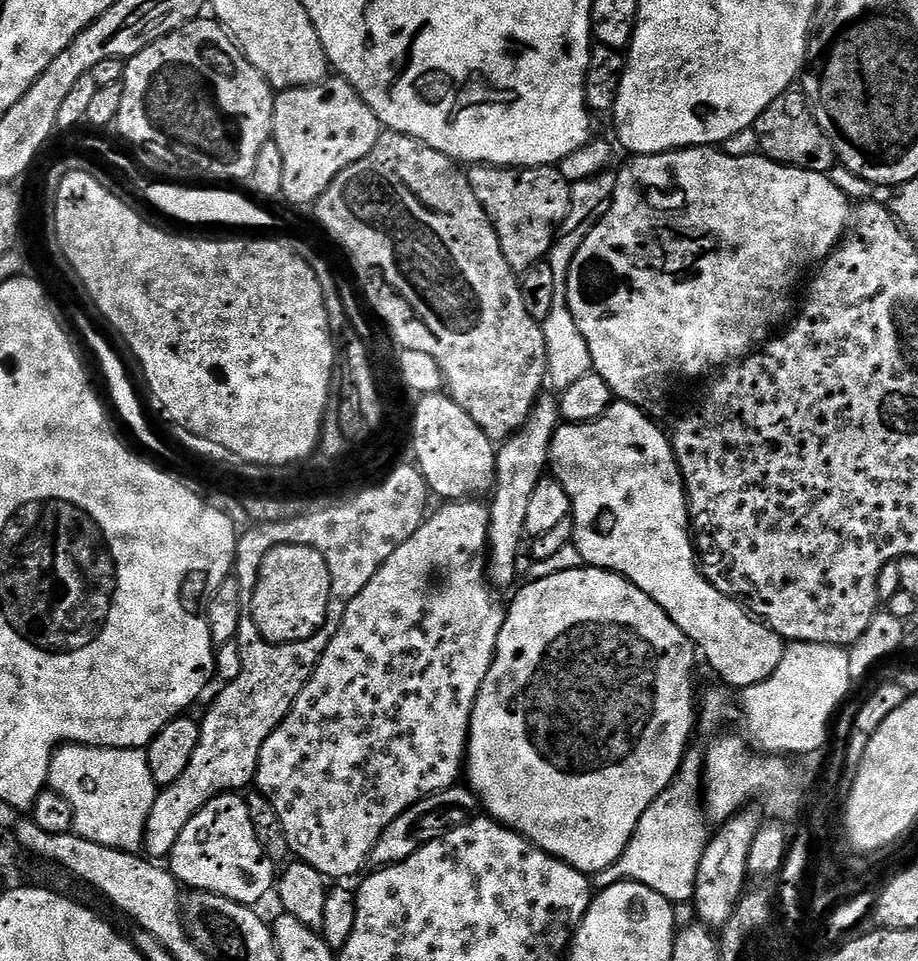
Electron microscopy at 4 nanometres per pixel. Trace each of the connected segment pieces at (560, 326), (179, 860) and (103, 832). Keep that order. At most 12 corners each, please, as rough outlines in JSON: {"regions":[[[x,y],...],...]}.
{"regions":[[[591,219],[557,235],[546,257],[554,307],[542,321],[546,384],[556,394],[593,371],[568,305],[570,262]],[[215,796],[174,842],[185,889],[249,906],[277,865],[247,799]],[[66,744],[48,767],[77,836],[136,852],[156,801],[143,748]]]}

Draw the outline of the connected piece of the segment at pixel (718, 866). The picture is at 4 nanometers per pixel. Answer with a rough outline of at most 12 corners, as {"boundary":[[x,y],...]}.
{"boundary":[[737,814],[711,833],[691,907],[723,930],[750,880],[756,816]]}

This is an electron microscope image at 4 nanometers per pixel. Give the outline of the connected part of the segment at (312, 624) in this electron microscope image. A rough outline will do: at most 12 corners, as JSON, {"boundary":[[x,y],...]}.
{"boundary":[[272,548],[250,611],[269,644],[301,644],[326,622],[319,548]]}

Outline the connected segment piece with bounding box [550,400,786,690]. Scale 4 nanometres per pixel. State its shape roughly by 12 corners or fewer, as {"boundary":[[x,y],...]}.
{"boundary":[[616,400],[561,423],[578,554],[736,690],[786,644],[704,577],[671,439]]}

